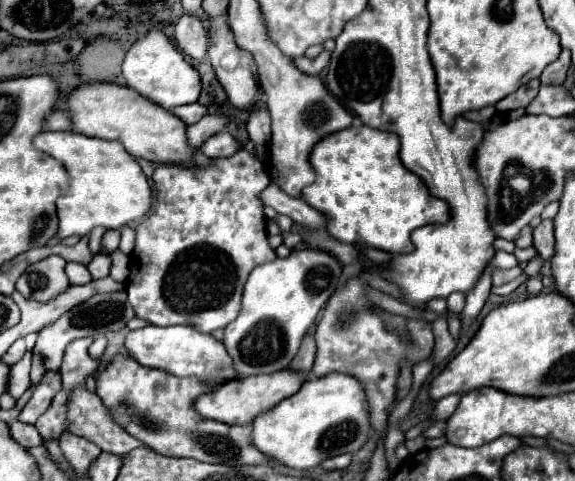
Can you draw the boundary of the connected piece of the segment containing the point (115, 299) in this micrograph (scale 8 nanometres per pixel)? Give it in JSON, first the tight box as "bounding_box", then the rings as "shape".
{"bounding_box":[33,290,135,370],"shape":[[[125,290],[115,292],[115,294],[97,294],[95,298],[83,302],[83,306],[75,306],[75,310],[69,310],[67,314],[63,314],[63,318],[59,318],[55,324],[43,328],[39,332],[37,344],[33,348],[35,354],[39,354],[43,358],[43,366],[45,370],[59,370],[61,360],[63,360],[63,352],[67,348],[69,342],[79,340],[79,338],[97,338],[103,336],[107,332],[115,332],[127,326],[127,322],[135,318],[135,312],[131,310],[131,304],[127,302],[127,294]]]}

